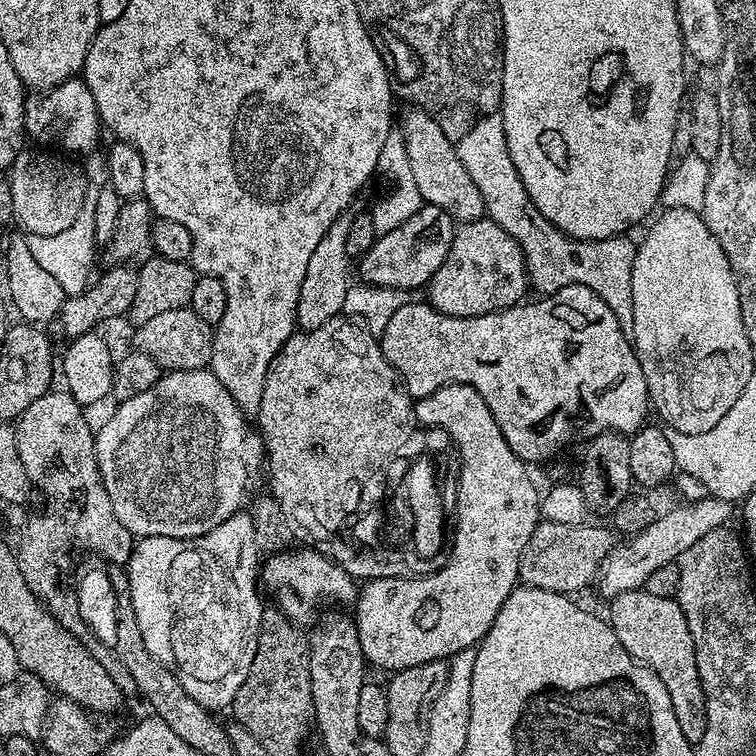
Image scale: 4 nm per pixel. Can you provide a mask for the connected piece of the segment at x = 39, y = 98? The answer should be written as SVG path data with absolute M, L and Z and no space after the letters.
M73 78L49 88L47 92L29 95L24 101L24 130L29 141L37 140L40 143L37 145L64 154L94 151L102 133L94 94L90 94L83 79Z

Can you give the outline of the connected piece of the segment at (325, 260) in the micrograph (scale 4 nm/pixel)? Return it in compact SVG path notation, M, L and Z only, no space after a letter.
M345 214L337 218L322 234L322 242L318 242L314 254L310 254L310 262L306 266L306 278L302 278L302 290L298 294L296 322L301 329L317 328L326 322L337 319L345 311L350 258L346 254L346 234L350 231L352 216Z

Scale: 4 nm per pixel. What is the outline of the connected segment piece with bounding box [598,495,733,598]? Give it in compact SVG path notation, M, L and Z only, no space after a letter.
M704 495L700 500L682 504L681 508L661 511L646 530L627 537L623 541L625 544L617 543L613 547L598 577L600 592L605 598L643 589L646 578L650 578L650 573L658 570L658 566L677 563L684 551L698 542L698 538L706 538L710 530L725 527L732 516L733 505L717 496Z

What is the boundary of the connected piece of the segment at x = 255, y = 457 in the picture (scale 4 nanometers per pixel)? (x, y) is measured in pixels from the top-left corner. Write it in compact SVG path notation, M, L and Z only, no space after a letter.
M208 368L168 372L161 375L160 381L154 386L150 386L150 390L142 390L142 394L138 394L134 398L119 401L114 418L96 432L98 470L102 474L106 494L110 494L110 502L114 502L114 514L118 514L118 522L122 522L122 526L126 526L126 530L136 538L169 536L179 540L193 540L196 536L214 530L214 526L218 526L235 512L241 511L245 507L244 499L247 498L248 491L252 488L252 479L259 472L261 475L262 465L266 460L263 435L253 425L252 429L244 420L247 420L246 414L238 406L238 402L234 402L234 398L230 398L230 390L226 390L226 386L222 386L222 382L218 382L218 378Z

